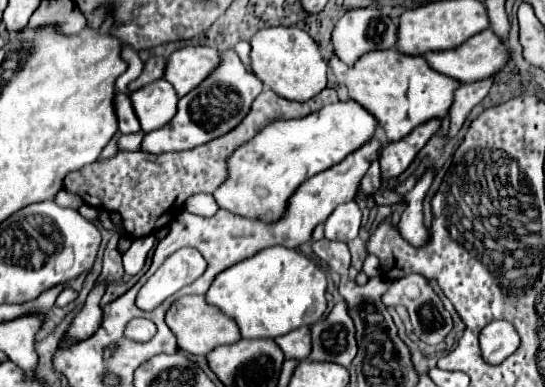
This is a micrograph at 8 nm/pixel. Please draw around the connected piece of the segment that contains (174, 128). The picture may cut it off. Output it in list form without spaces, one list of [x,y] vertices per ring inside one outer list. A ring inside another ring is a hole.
[[[227,49],[221,53],[221,65],[217,65],[217,69],[213,69],[213,73],[201,85],[197,85],[197,89],[179,99],[175,117],[167,125],[163,125],[163,129],[145,135],[141,149],[149,153],[167,153],[203,145],[227,133],[229,129],[235,129],[247,115],[253,99],[261,91],[263,91],[261,81],[249,69],[245,69],[245,65],[241,63],[239,55],[233,49]]]

